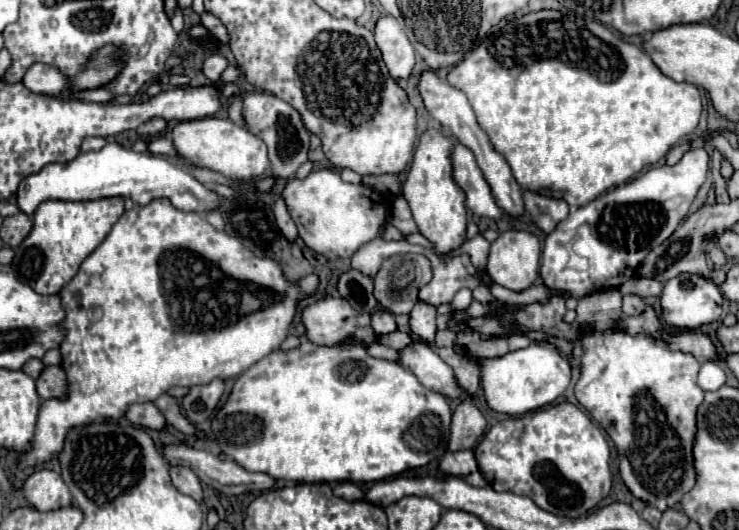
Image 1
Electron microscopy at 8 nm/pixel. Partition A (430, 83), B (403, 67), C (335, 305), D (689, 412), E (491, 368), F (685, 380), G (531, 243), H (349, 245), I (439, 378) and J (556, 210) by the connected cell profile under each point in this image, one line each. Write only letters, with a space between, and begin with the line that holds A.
A
B
C
D F
E
G
H
I
J

